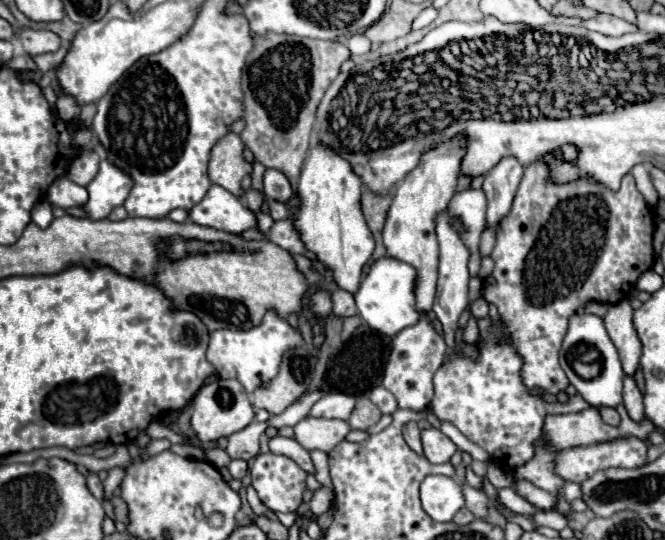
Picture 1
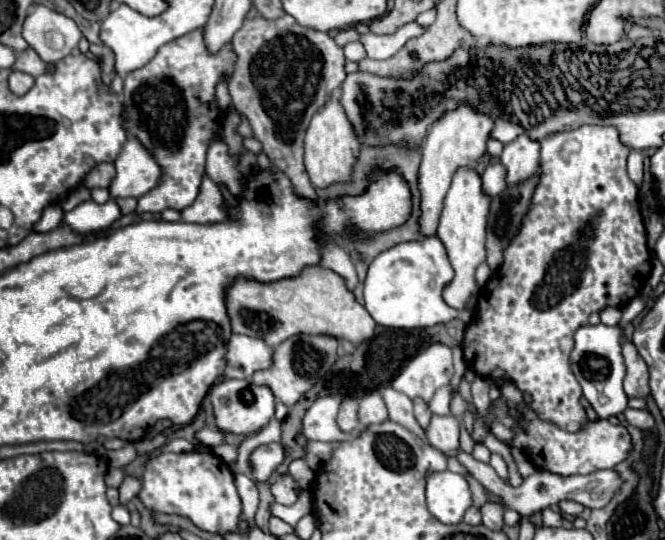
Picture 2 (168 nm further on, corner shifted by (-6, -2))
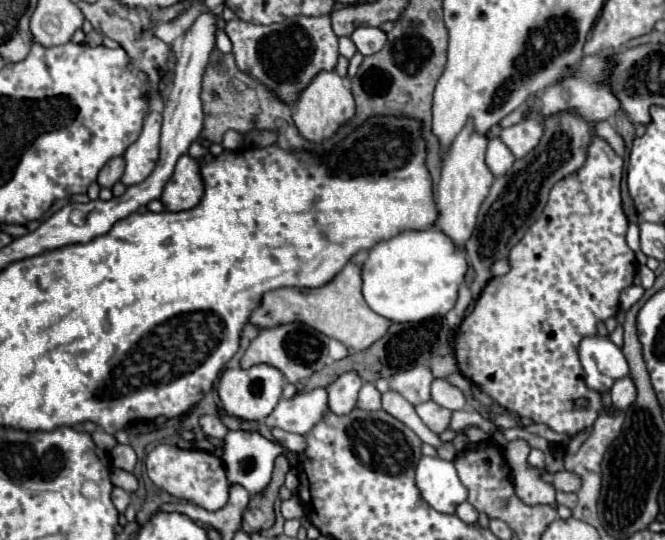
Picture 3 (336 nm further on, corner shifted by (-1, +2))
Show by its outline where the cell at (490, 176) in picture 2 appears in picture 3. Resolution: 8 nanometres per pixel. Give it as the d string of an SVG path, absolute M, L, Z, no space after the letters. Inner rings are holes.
M491 138L489 148L487 148L487 166L491 168L491 172L495 176L501 176L509 170L509 166L513 166L513 162L515 162L515 156L501 142L501 138Z

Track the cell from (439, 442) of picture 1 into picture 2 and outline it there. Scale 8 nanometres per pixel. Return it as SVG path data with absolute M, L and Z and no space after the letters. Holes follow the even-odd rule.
M432 416L426 436L430 446L440 450L444 456L456 456L460 424L454 416Z

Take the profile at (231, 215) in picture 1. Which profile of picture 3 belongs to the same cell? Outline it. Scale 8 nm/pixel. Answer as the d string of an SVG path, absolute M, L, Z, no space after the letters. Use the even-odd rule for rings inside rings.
M187 154L177 160L175 172L163 188L161 202L165 210L181 212L199 204L203 196L203 178L199 174L199 162Z

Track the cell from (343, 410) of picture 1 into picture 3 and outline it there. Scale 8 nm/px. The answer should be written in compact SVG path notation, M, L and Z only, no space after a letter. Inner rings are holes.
M315 388L311 392L281 398L271 416L265 418L269 428L281 428L285 432L307 434L327 410L327 390Z

